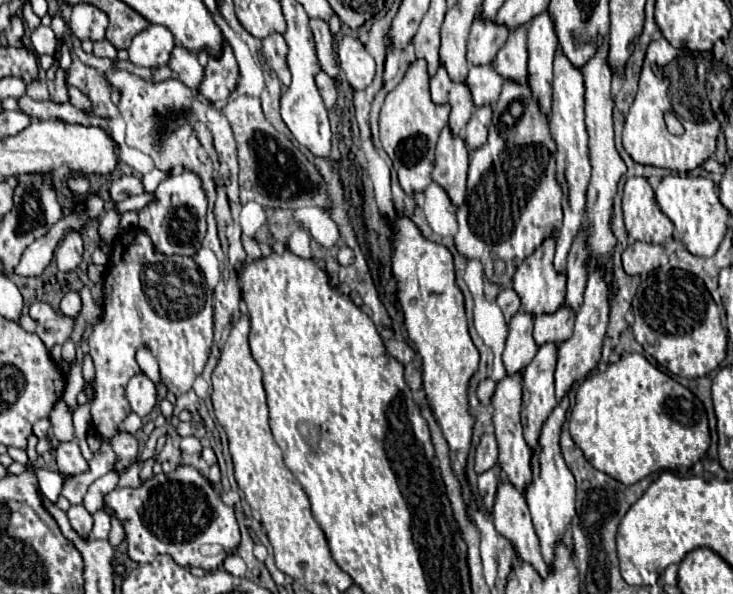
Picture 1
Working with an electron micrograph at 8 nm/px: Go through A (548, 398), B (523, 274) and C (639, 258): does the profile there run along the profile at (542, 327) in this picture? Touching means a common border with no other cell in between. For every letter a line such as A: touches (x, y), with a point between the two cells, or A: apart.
A: touches (547, 343)
B: touches (549, 313)
C: apart

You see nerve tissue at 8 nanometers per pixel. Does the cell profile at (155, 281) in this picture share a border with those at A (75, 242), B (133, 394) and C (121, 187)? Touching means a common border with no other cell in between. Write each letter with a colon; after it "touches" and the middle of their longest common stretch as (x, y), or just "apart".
A: apart
B: touches (126, 388)
C: apart

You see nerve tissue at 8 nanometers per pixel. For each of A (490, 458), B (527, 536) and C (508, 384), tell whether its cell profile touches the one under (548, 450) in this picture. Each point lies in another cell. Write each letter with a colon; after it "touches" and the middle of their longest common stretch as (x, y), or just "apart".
A: apart
B: touches (535, 532)
C: touches (531, 472)

